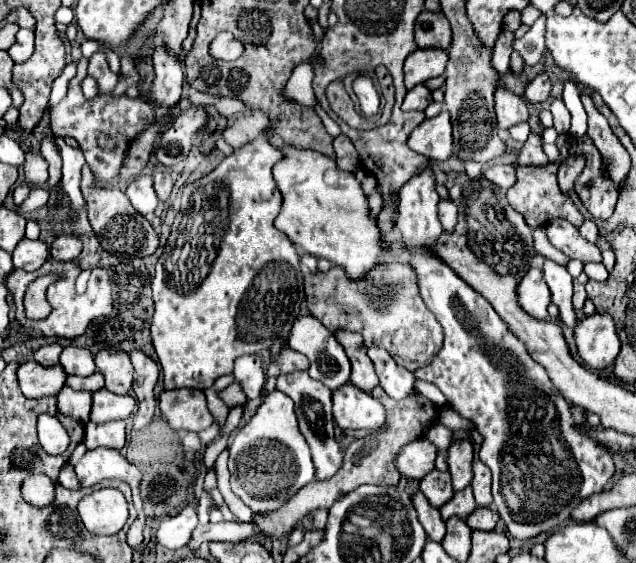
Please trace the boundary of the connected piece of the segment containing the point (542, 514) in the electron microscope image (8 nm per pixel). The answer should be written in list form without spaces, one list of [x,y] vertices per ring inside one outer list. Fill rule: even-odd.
[[[428,162],[428,168],[408,180],[400,188],[400,202],[398,202],[398,218],[396,228],[402,234],[404,248],[410,254],[410,266],[418,276],[420,294],[428,306],[428,310],[436,316],[444,330],[444,344],[440,352],[434,356],[432,364],[418,368],[414,376],[424,382],[436,384],[442,394],[448,398],[450,406],[458,410],[464,418],[476,424],[476,430],[484,436],[484,444],[478,452],[480,460],[492,470],[492,496],[494,508],[500,518],[506,522],[506,528],[512,538],[528,540],[542,532],[554,530],[570,520],[572,510],[586,498],[596,492],[604,492],[610,480],[616,474],[616,466],[612,462],[610,452],[582,436],[574,428],[574,420],[568,408],[568,402],[560,398],[560,392],[552,388],[548,374],[540,364],[536,364],[524,344],[508,332],[508,326],[496,316],[494,308],[488,304],[484,296],[480,296],[472,286],[468,286],[434,250],[432,246],[438,242],[442,234],[442,224],[438,220],[438,202],[440,196],[434,190],[434,174]]]

